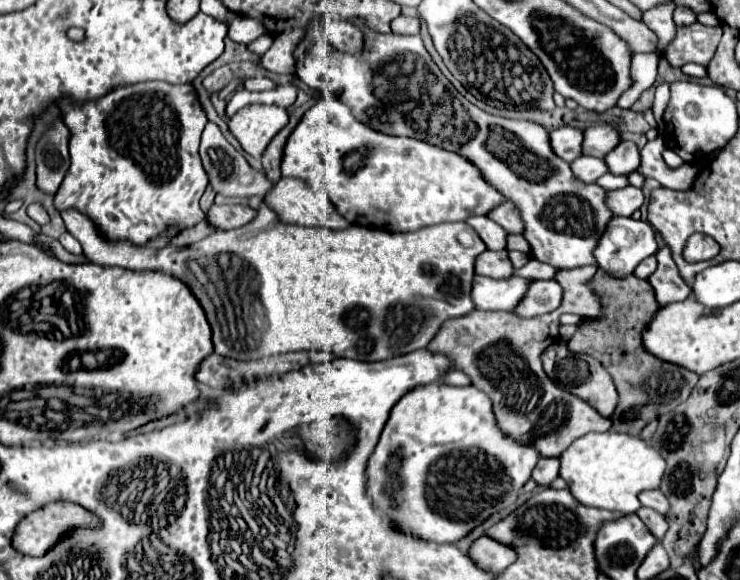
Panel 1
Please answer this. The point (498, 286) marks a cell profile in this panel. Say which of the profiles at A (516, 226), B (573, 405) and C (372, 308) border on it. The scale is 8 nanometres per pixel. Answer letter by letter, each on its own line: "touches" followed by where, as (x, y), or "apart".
A: apart
B: touches (493, 310)
C: touches (471, 291)

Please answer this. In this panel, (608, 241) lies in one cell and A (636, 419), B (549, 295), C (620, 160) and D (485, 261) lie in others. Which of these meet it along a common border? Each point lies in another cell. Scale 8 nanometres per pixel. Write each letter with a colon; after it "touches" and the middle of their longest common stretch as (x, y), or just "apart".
A: touches (613, 275)
B: apart
C: apart
D: apart

